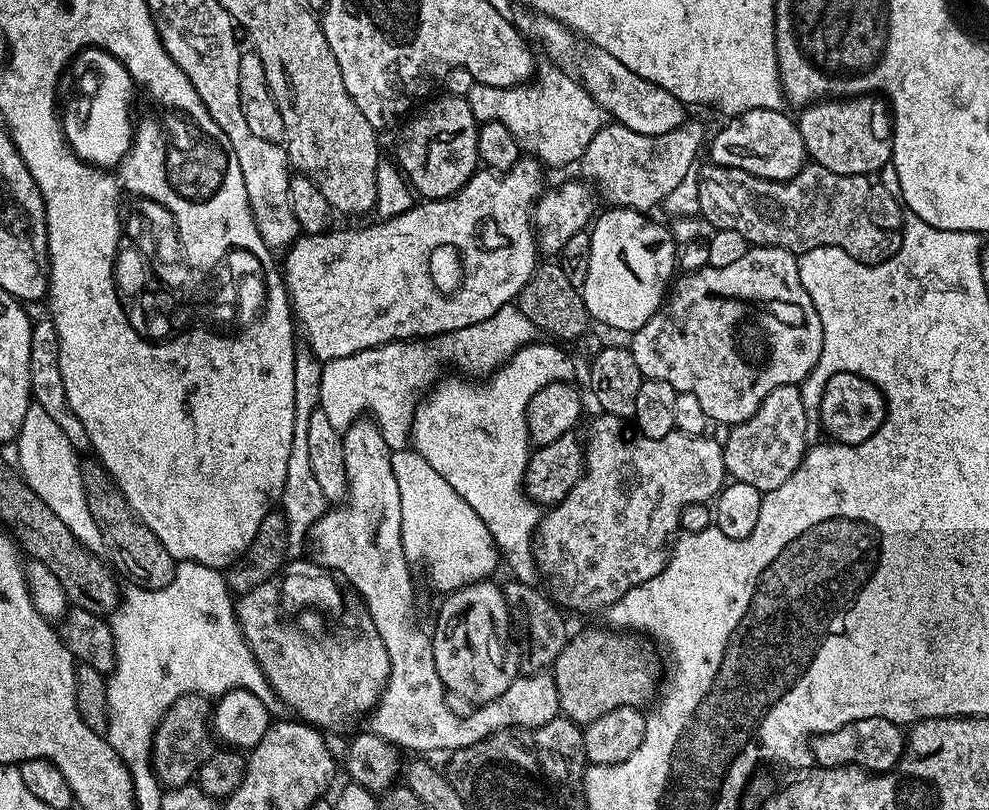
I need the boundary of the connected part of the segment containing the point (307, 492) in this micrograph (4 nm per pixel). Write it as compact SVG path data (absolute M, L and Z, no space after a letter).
M297 347L294 358L294 406L296 407L294 442L290 450L290 462L286 462L286 482L282 497L282 511L288 523L288 555L292 558L300 558L305 555L312 527L324 517L324 513L330 508L326 494L322 494L322 486L318 486L318 478L314 478L314 468L310 466L310 450L306 447L306 430L310 430L310 414L317 412L320 407L321 367L322 362L314 355L311 348Z

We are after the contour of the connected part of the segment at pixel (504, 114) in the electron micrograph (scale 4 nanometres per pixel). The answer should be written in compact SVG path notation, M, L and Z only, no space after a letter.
M473 83L466 99L477 122L502 122L506 130L515 134L523 151L534 153L535 159L545 165L579 161L580 155L584 153L584 145L590 142L594 134L598 134L602 126L599 106L586 94L543 96L538 89L532 87L491 88L485 84Z

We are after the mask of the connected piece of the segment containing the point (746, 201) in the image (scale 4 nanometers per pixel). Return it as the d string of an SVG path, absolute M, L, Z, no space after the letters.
M711 162L705 165L698 179L698 212L705 221L708 219L712 223L713 229L738 230L738 234L742 234L749 245L781 248L797 254L815 248L841 248L850 254L850 258L863 264L881 264L898 254L901 233L887 232L874 226L874 222L870 222L870 214L866 214L869 177L834 174L834 170L826 170L815 162L809 163L789 180L758 178L754 174L746 174L746 170L718 166Z

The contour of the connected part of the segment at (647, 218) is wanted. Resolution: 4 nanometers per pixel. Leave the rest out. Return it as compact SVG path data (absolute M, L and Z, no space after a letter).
M629 208L601 211L591 225L590 270L582 289L589 317L616 332L637 332L660 309L678 268L678 245L671 231L651 215Z

